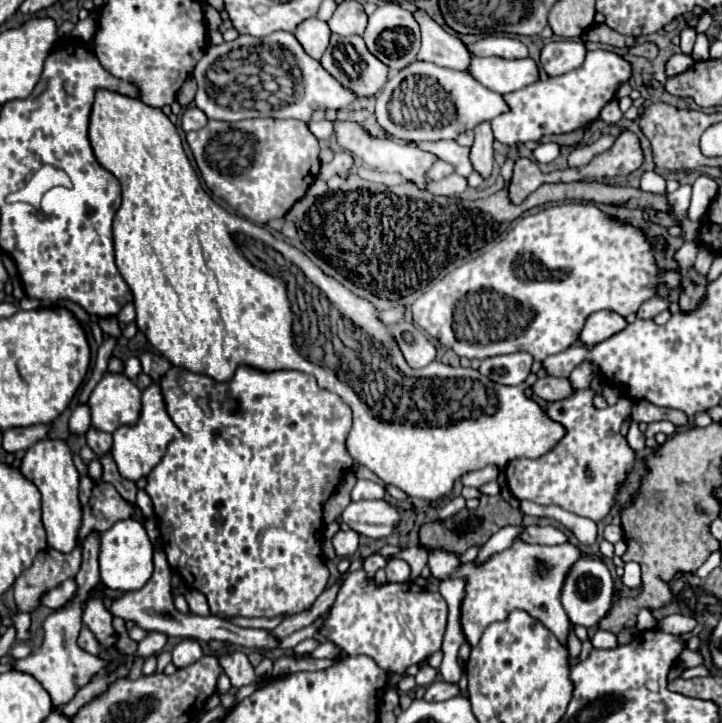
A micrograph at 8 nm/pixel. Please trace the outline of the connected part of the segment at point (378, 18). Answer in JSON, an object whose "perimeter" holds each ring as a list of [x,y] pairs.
{"perimeter":[[[383,3],[377,7],[377,11],[369,17],[369,25],[367,25],[363,39],[369,47],[369,51],[379,61],[383,61],[387,67],[393,67],[393,69],[403,69],[409,63],[413,63],[415,55],[419,51],[419,45],[421,45],[419,25],[417,25],[413,13],[405,11],[397,3]]]}

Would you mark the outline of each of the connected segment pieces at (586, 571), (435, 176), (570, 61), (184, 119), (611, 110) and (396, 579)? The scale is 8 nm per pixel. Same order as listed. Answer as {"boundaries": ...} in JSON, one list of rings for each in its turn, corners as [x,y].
{"boundaries":[[[[581,559],[569,573],[565,575],[565,585],[561,589],[561,605],[573,625],[593,627],[597,625],[605,613],[611,607],[611,595],[613,595],[613,579],[607,569],[607,565],[599,559]]],[[[437,159],[437,161],[435,161],[435,165],[429,169],[429,179],[433,179],[433,181],[439,181],[439,179],[443,179],[443,177],[451,175],[453,171],[455,171],[455,169],[453,169],[449,163],[445,163],[445,161]]],[[[551,41],[541,51],[541,67],[549,77],[563,75],[577,69],[585,61],[585,53],[587,47],[583,41]]],[[[189,105],[189,107],[183,111],[183,115],[181,115],[181,127],[183,127],[185,133],[187,133],[187,131],[197,131],[197,129],[205,127],[205,123],[207,123],[205,113],[203,113],[201,109],[197,109],[195,105]]],[[[613,99],[609,105],[605,105],[605,109],[601,111],[601,119],[605,121],[605,123],[619,123],[619,119],[623,117],[623,113],[619,108],[618,100]]],[[[391,557],[389,563],[385,565],[385,571],[387,571],[389,583],[407,583],[409,581],[409,565],[403,559]]]]}

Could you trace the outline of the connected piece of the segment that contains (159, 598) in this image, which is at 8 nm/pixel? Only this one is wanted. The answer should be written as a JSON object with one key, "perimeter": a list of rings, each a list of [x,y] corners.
{"perimeter":[[[155,551],[153,557],[155,563],[155,571],[151,575],[151,579],[145,583],[145,587],[133,591],[133,593],[125,593],[121,599],[115,599],[109,607],[111,615],[121,617],[123,621],[131,621],[135,625],[139,625],[145,631],[159,631],[171,637],[181,637],[181,639],[197,639],[197,641],[223,641],[223,643],[231,643],[231,645],[243,645],[243,647],[255,647],[261,651],[267,649],[275,649],[279,645],[279,639],[271,637],[269,631],[263,629],[245,629],[245,627],[237,627],[225,619],[219,617],[185,617],[183,613],[179,613],[173,605],[171,599],[171,567],[165,559],[163,551]]]}

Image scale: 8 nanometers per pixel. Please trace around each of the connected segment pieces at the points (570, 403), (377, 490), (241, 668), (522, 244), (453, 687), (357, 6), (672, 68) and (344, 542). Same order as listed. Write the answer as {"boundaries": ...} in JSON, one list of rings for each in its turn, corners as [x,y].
{"boundaries":[[[[583,389],[583,391],[577,391],[573,397],[555,401],[547,407],[549,417],[559,421],[561,425],[565,425],[567,435],[547,455],[543,455],[539,459],[515,459],[507,465],[507,469],[505,469],[507,485],[519,501],[529,499],[537,505],[559,505],[565,511],[577,513],[577,515],[593,519],[593,521],[601,521],[609,515],[609,511],[613,509],[613,505],[617,501],[615,497],[627,479],[627,473],[635,465],[635,451],[629,447],[627,439],[621,435],[621,421],[631,413],[633,401],[619,399],[613,407],[597,409],[597,407],[593,407],[593,395],[595,393],[591,389]]],[[[359,479],[351,491],[351,501],[361,501],[361,499],[383,499],[385,489],[383,485],[367,479]]],[[[227,653],[227,655],[221,655],[219,661],[221,661],[221,667],[225,669],[225,673],[229,675],[233,687],[245,687],[256,681],[255,669],[245,653]]],[[[563,203],[523,217],[491,251],[447,273],[431,291],[423,293],[411,305],[411,311],[419,327],[437,337],[459,357],[487,359],[527,351],[535,361],[543,361],[571,347],[579,339],[583,323],[591,313],[607,309],[627,317],[635,313],[643,301],[651,299],[659,285],[677,289],[681,285],[681,273],[659,271],[651,243],[641,229],[609,217],[595,205]]],[[[435,681],[427,687],[425,701],[445,701],[455,695],[461,695],[461,689],[457,683],[445,683],[445,681]]],[[[343,1],[337,5],[333,17],[327,21],[337,35],[363,35],[367,25],[367,13],[359,1]]],[[[677,53],[677,55],[671,55],[667,65],[665,65],[665,73],[667,77],[675,77],[679,73],[683,73],[685,69],[689,69],[695,61],[689,57],[689,55],[683,55],[683,53]]],[[[339,529],[333,537],[333,547],[337,551],[337,557],[351,557],[359,547],[359,533],[353,529]]]]}

